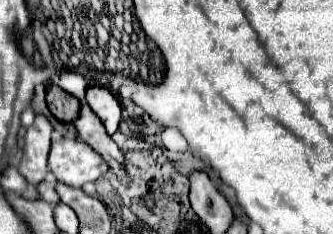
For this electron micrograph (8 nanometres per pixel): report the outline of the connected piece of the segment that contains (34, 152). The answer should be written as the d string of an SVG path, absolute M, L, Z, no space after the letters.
M37 115L33 127L29 127L25 133L23 157L17 169L31 185L39 185L41 181L45 181L49 173L47 155L49 155L49 145L51 145L51 131L53 127L47 121L47 117Z

